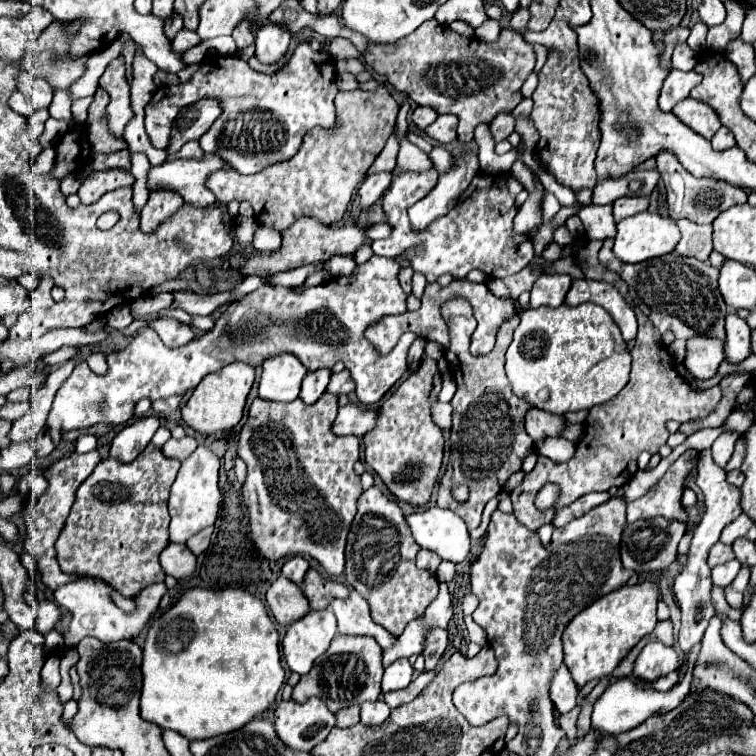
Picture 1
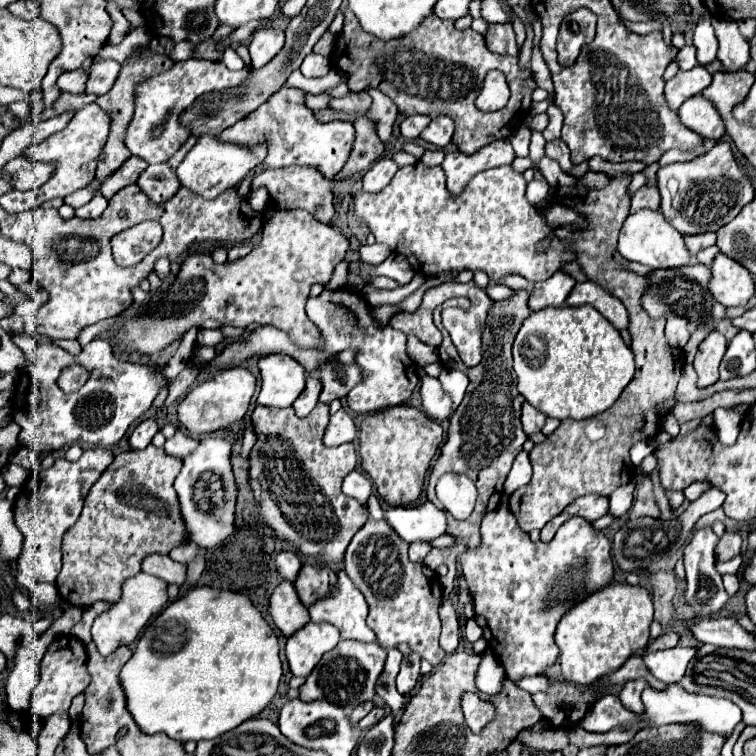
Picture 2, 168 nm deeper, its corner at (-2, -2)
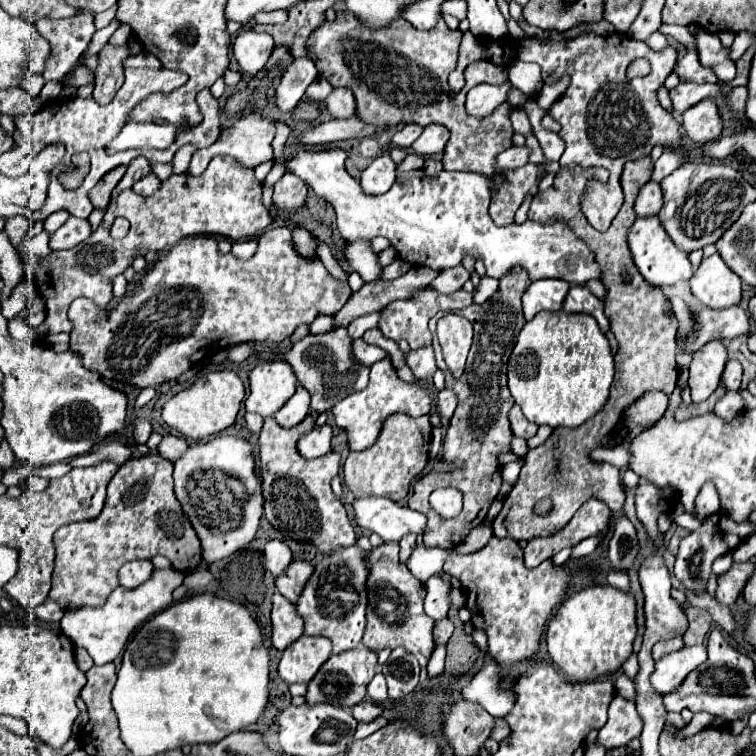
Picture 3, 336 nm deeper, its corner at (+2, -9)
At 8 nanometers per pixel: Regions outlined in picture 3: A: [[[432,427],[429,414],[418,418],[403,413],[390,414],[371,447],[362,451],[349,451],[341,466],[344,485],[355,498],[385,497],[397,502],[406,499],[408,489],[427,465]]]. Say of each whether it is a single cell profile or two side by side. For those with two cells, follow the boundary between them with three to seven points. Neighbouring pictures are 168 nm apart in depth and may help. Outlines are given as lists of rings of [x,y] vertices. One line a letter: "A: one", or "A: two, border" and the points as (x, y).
A: one

